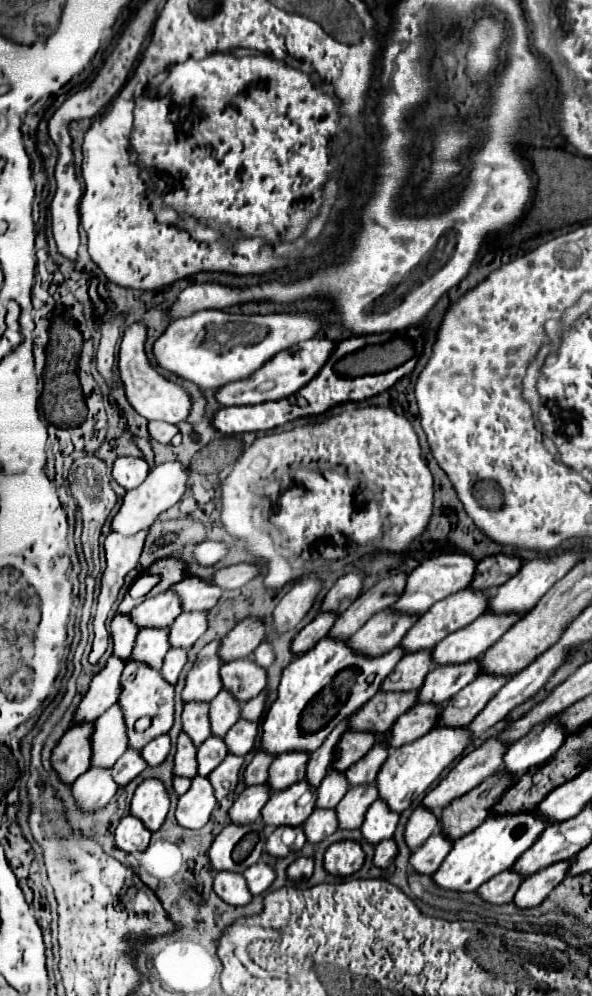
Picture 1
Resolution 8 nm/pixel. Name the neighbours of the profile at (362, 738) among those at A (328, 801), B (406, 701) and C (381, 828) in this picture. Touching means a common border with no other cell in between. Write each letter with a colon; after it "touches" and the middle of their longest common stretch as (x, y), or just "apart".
A: touches (337, 768)
B: touches (364, 730)
C: apart

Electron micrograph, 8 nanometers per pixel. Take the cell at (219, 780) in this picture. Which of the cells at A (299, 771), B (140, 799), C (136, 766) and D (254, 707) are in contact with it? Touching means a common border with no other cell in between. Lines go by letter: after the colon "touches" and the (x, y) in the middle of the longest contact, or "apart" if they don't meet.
A: apart
B: apart
C: apart
D: apart

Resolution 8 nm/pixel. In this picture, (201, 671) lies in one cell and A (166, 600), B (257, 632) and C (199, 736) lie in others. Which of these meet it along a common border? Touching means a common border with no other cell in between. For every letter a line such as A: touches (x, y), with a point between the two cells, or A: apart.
A: apart
B: touches (218, 652)
C: touches (197, 700)

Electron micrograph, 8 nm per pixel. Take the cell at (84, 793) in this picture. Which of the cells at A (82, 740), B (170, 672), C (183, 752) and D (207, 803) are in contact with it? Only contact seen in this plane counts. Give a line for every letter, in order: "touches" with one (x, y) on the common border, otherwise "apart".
A: touches (81, 774)
B: apart
C: apart
D: apart

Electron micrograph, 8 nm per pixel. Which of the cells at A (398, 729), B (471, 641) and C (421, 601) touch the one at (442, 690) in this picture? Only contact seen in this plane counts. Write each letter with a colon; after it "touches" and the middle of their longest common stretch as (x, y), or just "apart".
A: touches (431, 702)
B: touches (457, 663)
C: apart

